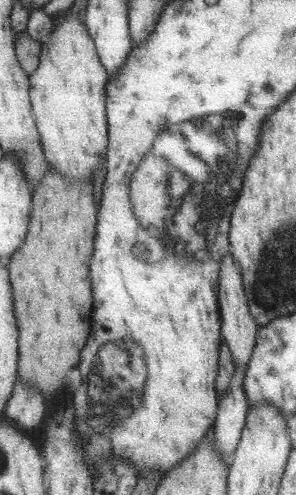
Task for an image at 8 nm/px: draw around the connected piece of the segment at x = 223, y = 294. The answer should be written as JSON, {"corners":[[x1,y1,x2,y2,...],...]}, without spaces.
{"corners":[[231,252,226,253,226,256,223,258,220,267,219,285,222,339,224,339,229,346,236,367,246,367,253,355,260,326,256,324,254,317,250,314,241,268,238,267,238,263,233,259]]}

